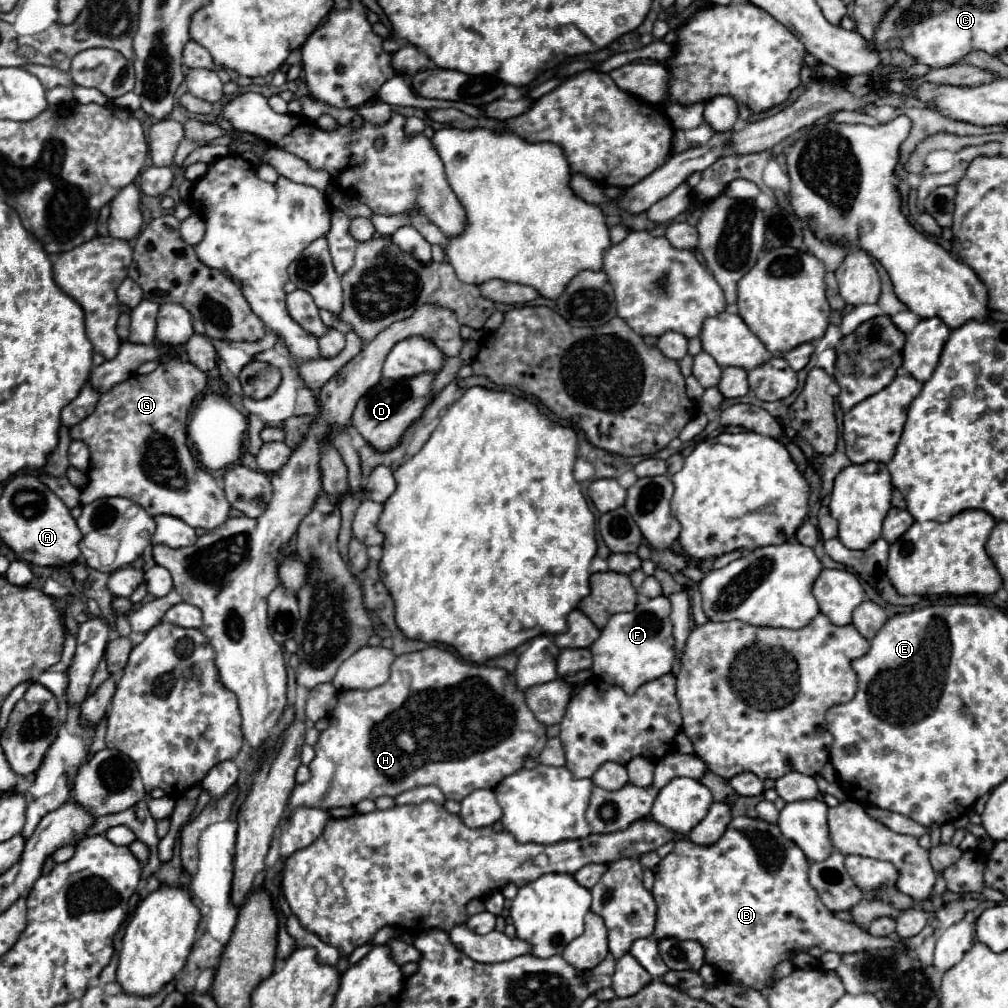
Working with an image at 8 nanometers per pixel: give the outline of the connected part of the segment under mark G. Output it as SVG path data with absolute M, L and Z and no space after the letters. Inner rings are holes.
M175 357L159 363L149 375L133 375L101 393L95 411L71 427L71 437L87 443L91 451L89 483L81 491L81 503L87 505L103 497L125 497L141 505L151 517L165 513L207 531L223 525L231 517L233 507L227 503L223 487L195 463L187 447L189 409L205 387L207 375L193 363ZM103 415L121 415L125 423L107 429L101 421Z

